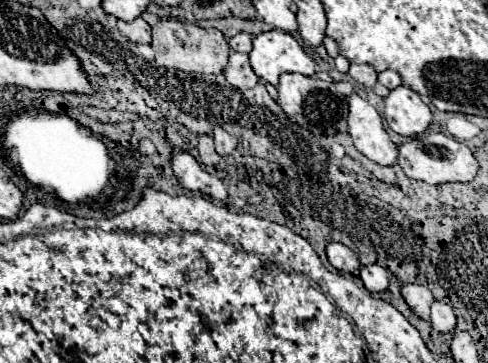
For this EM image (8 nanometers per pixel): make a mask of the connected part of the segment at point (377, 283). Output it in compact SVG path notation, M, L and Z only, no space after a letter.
M381 265L361 267L359 277L361 277L363 285L367 287L367 291L371 291L371 293L379 293L379 291L387 289L387 271Z

